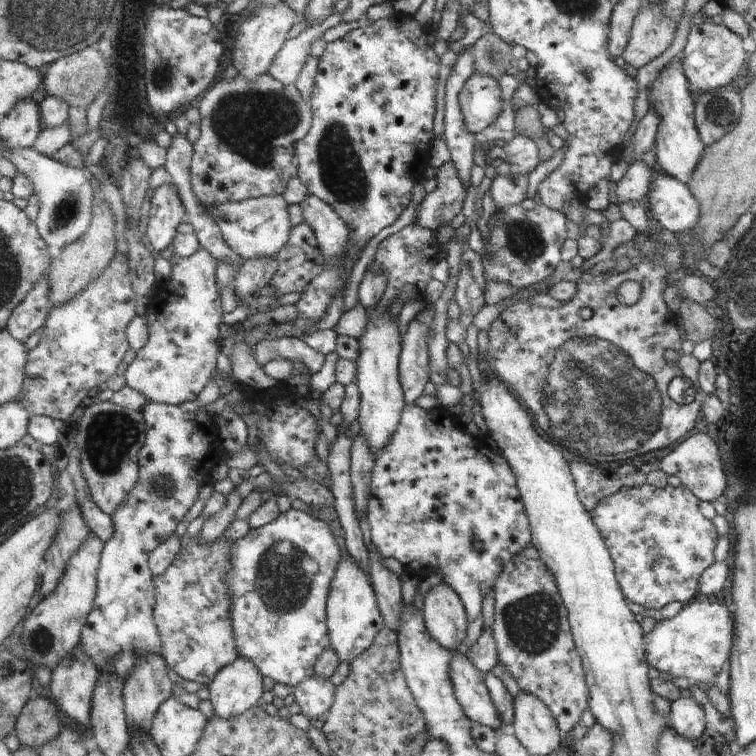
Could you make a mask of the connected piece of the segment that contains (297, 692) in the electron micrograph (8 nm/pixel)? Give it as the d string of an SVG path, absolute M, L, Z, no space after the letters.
M312 675L301 686L292 690L300 713L307 719L318 720L333 708L336 702L336 686L327 676Z

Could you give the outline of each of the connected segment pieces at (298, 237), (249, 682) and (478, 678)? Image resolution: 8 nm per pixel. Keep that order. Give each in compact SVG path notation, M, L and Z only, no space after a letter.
M309 224L294 226L277 262L279 267L269 286L279 294L303 293L317 276L323 274L325 261L317 236Z
M238 657L209 684L214 714L229 720L255 708L265 692L263 684L263 674L257 666L247 658Z
M463 649L453 651L452 654L451 678L457 698L468 718L477 725L487 726L498 732L507 731L501 712L493 703L485 684L485 675L471 664Z

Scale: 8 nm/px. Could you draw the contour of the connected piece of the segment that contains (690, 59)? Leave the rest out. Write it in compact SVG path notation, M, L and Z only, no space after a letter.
M713 23L695 24L690 26L687 44L681 51L680 66L684 78L692 89L707 92L721 89L733 82L737 76L745 76L746 56L742 46L742 39L729 31L727 27Z

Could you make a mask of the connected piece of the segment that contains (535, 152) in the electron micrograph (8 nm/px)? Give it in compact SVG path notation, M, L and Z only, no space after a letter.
M517 136L504 145L506 158L509 163L510 173L527 176L533 172L540 162L540 150L537 142L527 136Z

